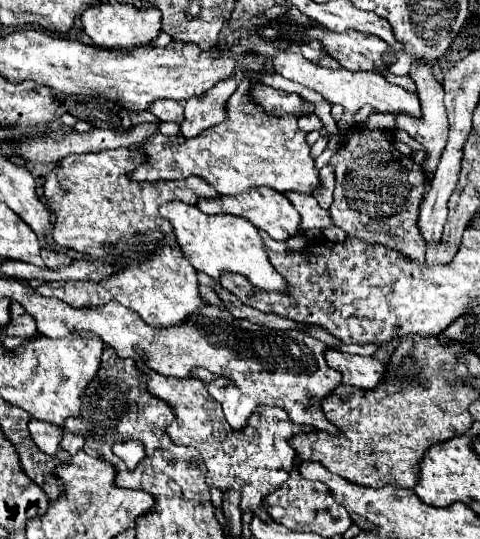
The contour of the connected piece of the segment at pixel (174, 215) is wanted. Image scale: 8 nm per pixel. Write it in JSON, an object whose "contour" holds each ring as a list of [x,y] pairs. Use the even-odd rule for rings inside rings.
{"contour":[[[172,201],[162,205],[160,217],[172,223],[180,249],[190,257],[190,261],[194,261],[194,267],[198,271],[204,271],[216,281],[222,277],[222,273],[240,273],[258,289],[280,291],[280,293],[288,291],[288,281],[272,267],[266,253],[266,245],[258,229],[244,217],[234,217],[234,215],[210,217],[204,215],[198,207],[186,205],[182,201]]]}

